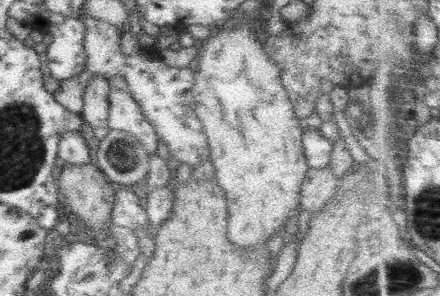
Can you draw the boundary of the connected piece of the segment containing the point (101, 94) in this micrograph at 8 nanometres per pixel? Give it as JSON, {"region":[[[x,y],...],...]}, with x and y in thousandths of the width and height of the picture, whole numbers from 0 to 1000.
{"region":[[[214,253],[193,297],[189,318],[191,358],[180,385],[211,439],[223,429],[239,432],[245,422],[250,294],[243,260]]]}

